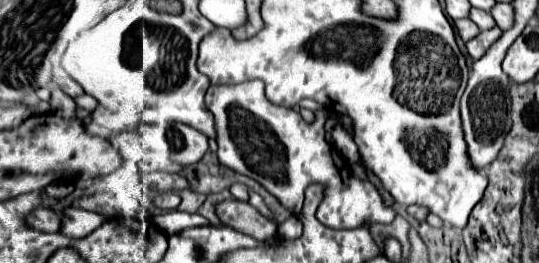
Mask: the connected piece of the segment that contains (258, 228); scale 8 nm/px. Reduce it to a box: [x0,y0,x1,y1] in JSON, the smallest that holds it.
[215,200,277,240]

